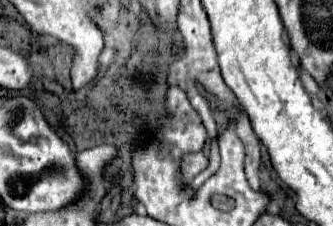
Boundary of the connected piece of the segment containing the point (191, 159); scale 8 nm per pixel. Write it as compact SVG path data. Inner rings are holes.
M188 153L182 157L182 175L180 175L180 183L184 187L190 186L192 179L202 171L206 169L208 165L208 159L204 157L204 153Z

